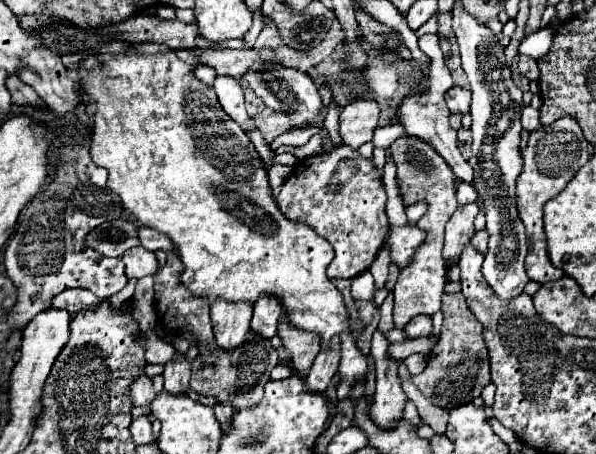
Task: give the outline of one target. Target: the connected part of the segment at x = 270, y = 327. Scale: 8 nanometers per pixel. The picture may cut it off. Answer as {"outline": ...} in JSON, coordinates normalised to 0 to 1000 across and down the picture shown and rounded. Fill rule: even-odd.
{"outline":[[[435,656],[424,674],[424,705],[421,705],[421,727],[441,744],[458,744],[465,736],[465,714],[468,714],[468,665],[461,656]]]}

